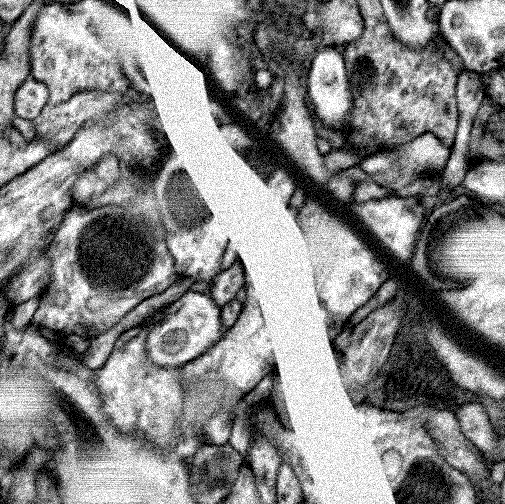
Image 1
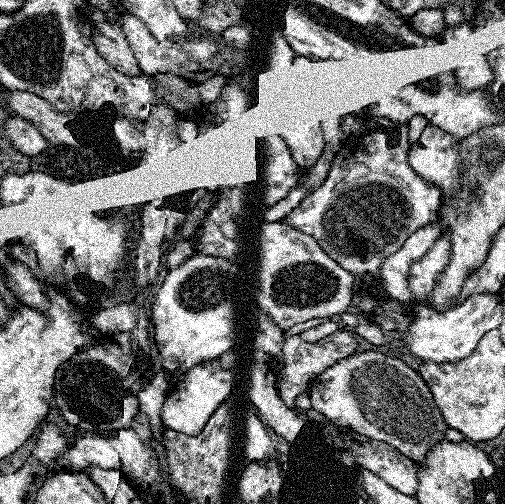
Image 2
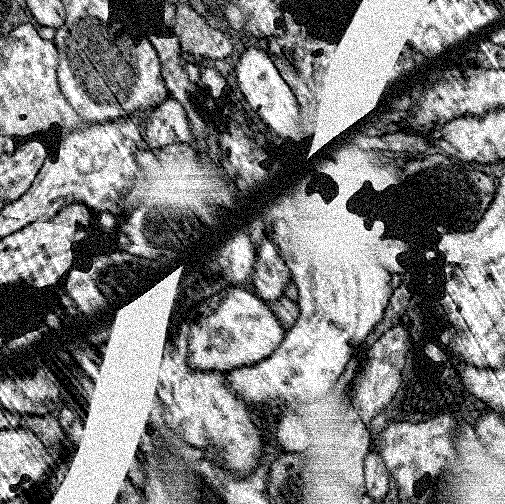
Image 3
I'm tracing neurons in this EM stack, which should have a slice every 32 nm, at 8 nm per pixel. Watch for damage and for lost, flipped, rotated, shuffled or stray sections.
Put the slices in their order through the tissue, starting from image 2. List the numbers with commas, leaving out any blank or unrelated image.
2, 1, 3

